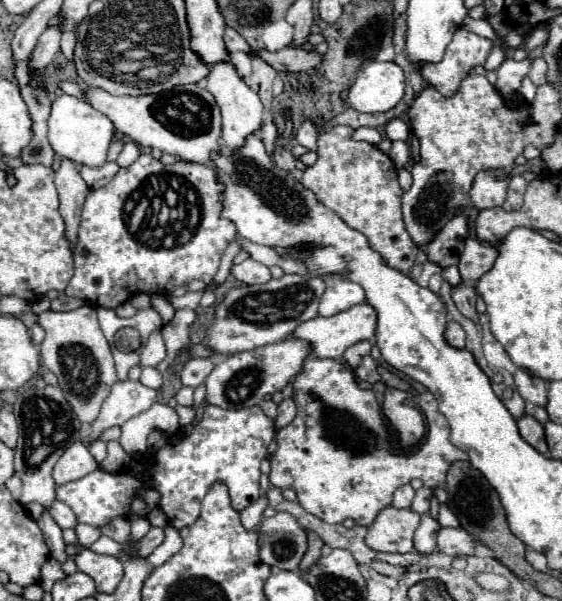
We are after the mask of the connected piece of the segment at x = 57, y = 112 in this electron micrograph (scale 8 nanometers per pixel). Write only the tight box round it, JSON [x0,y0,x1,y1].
[47,95,115,167]

